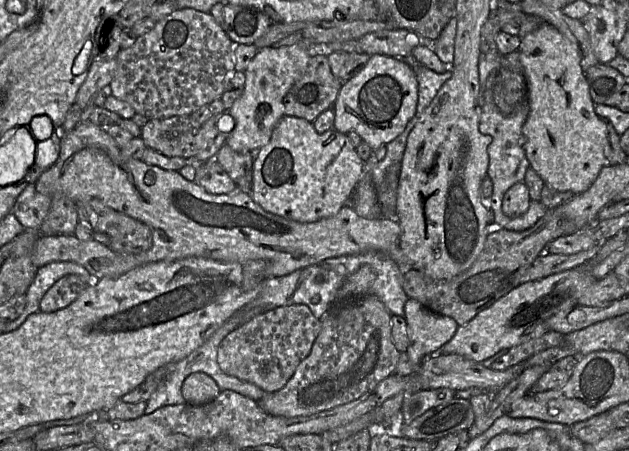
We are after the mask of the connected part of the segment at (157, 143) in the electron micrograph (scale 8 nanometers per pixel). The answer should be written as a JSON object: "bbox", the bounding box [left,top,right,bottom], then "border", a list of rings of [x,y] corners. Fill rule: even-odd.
{"bbox":[141,116,199,158],"border":[[[189,116],[153,119],[141,129],[141,138],[146,148],[166,157],[190,158],[195,155],[195,138],[199,129],[191,123]]]}

